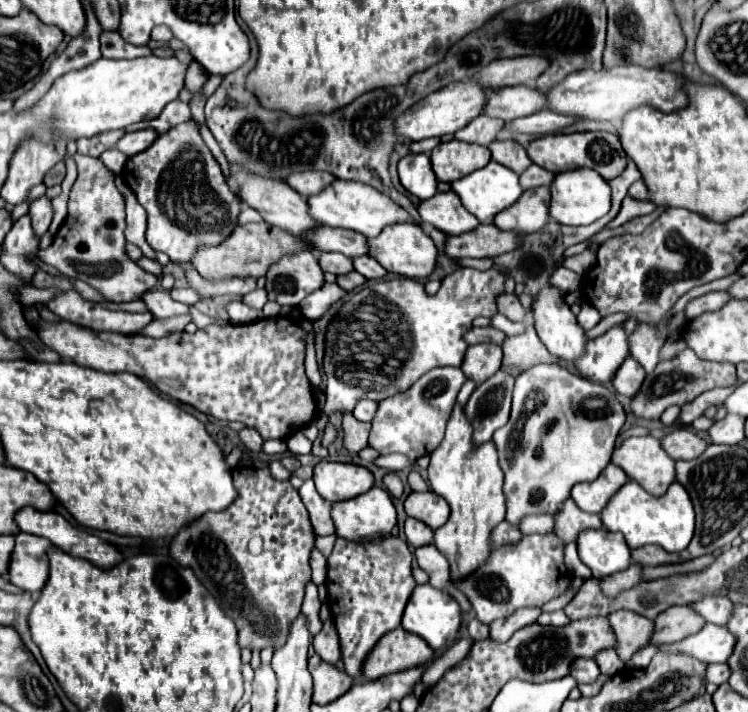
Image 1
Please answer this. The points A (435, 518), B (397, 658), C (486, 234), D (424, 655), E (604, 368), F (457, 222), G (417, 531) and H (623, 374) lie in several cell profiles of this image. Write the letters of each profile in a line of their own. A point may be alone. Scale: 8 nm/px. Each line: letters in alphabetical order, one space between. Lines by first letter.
A
B D
C
E
F
G
H

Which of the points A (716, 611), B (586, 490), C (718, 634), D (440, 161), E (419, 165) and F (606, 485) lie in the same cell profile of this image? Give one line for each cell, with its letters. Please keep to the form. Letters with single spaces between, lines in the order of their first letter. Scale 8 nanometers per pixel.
A
B F
C
D
E

